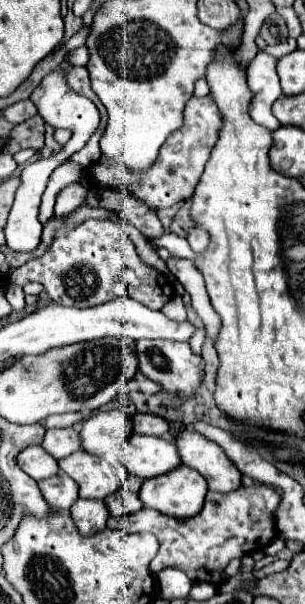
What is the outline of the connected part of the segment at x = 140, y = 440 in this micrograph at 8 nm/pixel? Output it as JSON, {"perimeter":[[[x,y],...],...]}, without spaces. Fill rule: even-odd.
{"perimeter":[[[139,434],[129,438],[129,444],[121,450],[119,460],[129,470],[129,474],[143,480],[167,474],[181,464],[179,454],[171,442],[165,438]]]}

